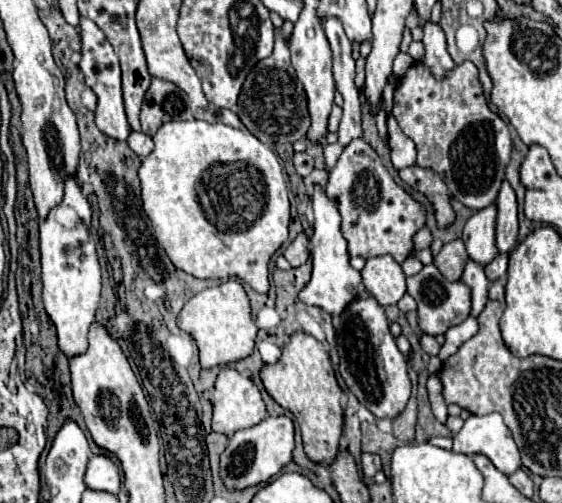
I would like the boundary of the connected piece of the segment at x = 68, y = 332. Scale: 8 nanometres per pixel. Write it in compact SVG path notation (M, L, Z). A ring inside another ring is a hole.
M67 178L63 202L53 208L39 224L41 230L41 264L43 264L43 304L55 330L59 350L73 358L87 350L89 326L95 320L101 292L101 268L95 242L89 238L91 204L83 196L75 178Z

